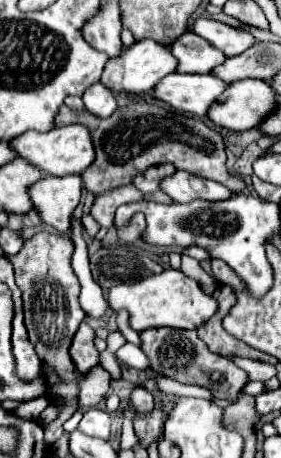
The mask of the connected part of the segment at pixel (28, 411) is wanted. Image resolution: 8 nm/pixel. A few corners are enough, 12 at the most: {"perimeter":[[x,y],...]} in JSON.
{"perimeter":[[46,395],[24,403],[16,415],[38,419],[46,407]]}

